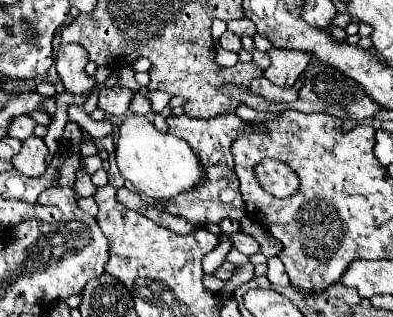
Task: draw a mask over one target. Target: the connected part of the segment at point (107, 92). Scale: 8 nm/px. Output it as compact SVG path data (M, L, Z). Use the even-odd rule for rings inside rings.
M108 86L108 88L102 88L98 94L98 108L106 110L108 114L122 116L128 112L130 98L132 98L132 92L128 88Z

